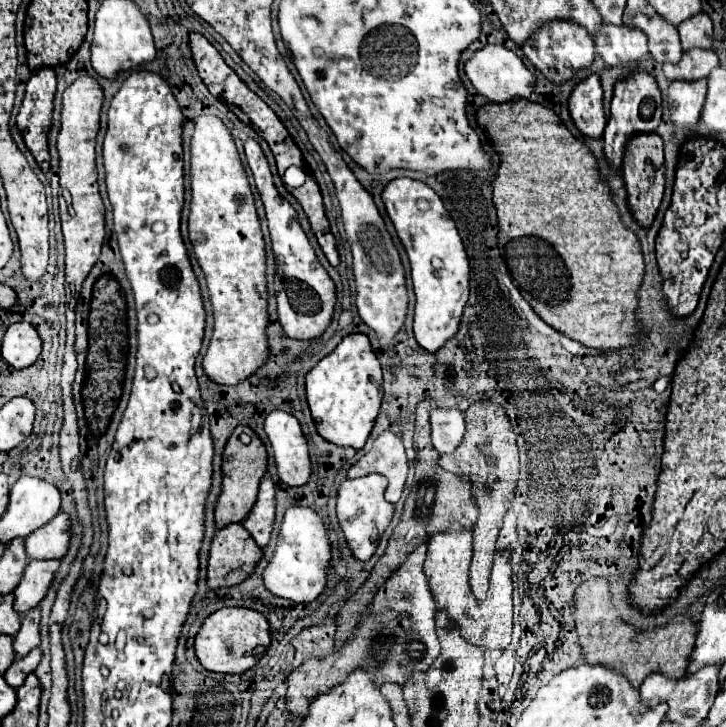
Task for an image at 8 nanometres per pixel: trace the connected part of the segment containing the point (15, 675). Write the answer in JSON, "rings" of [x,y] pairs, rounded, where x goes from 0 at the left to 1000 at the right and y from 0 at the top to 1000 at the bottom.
{"rings":[[[48,891],[48,894],[43,894],[43,900],[37,900],[34,905],[23,905],[18,913],[15,913],[15,919],[4,927],[4,933],[10,935],[10,941],[15,944],[15,946],[26,946],[32,938],[34,938],[34,933],[54,916],[54,911],[56,911],[56,891]]]}

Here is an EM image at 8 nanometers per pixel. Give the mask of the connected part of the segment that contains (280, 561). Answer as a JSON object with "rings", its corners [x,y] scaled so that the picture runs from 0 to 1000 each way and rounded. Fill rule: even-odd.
{"rings":[[[401,696],[393,704],[384,740],[387,743],[379,754],[376,770],[362,787],[368,812],[406,831],[426,831],[437,825],[450,806],[450,784],[456,773],[456,746],[453,746],[453,735],[445,715],[428,699]]]}

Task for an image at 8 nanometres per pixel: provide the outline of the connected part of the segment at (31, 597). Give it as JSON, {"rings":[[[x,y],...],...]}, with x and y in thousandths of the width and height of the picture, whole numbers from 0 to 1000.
{"rings":[[[43,770],[37,784],[21,809],[21,839],[34,845],[37,839],[54,834],[54,828],[67,814],[76,787],[81,784],[84,770]]]}

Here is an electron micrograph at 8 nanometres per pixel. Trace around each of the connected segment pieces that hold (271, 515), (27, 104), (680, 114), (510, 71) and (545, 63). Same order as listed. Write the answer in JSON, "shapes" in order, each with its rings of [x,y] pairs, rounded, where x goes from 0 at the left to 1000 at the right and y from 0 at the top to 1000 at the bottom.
{"shapes":[[[[362,657],[354,691],[346,707],[335,715],[335,726],[340,726],[351,740],[351,746],[360,754],[365,754],[376,732],[376,718],[379,718],[379,666],[373,657]]],[[[56,94],[45,99],[43,110],[37,113],[37,127],[23,160],[23,173],[32,173],[29,176],[32,193],[59,237],[67,234],[65,173],[70,173],[73,168],[76,124],[79,124],[79,110],[73,94]]],[[[974,107],[966,110],[930,110],[921,118],[924,165],[933,173],[955,173],[966,160],[966,149],[974,129]]],[[[668,63],[652,74],[640,88],[640,102],[660,129],[674,140],[701,140],[707,135],[729,135],[737,121],[737,102],[720,88],[720,83],[696,63]]],[[[762,28],[762,30],[751,30],[737,47],[731,47],[731,52],[718,63],[723,77],[729,80],[729,85],[745,96],[751,102],[751,107],[773,116],[778,110],[784,110],[789,105],[792,96],[798,94],[809,94],[817,88],[817,74],[820,74],[820,63],[817,63],[817,52],[811,50],[811,44],[798,36],[789,28]]]]}

